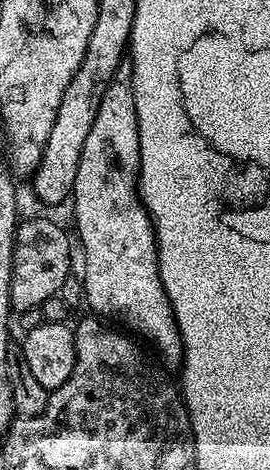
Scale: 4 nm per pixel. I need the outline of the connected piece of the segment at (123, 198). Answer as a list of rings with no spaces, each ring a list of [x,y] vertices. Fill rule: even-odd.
[[[126,79],[112,80],[104,96],[101,97],[101,106],[97,106],[97,118],[93,118],[93,126],[85,138],[85,150],[81,150],[81,162],[77,166],[74,200],[75,228],[79,231],[77,244],[78,247],[79,244],[83,247],[83,292],[87,295],[88,306],[92,308],[88,309],[96,317],[106,318],[108,321],[120,320],[124,324],[120,325],[128,333],[136,337],[144,336],[145,339],[155,343],[160,356],[158,359],[164,365],[178,365],[183,359],[183,340],[179,337],[179,327],[161,282],[159,246],[155,243],[155,225],[151,223],[151,215],[143,207],[143,201],[139,198],[137,106],[135,92]]]

